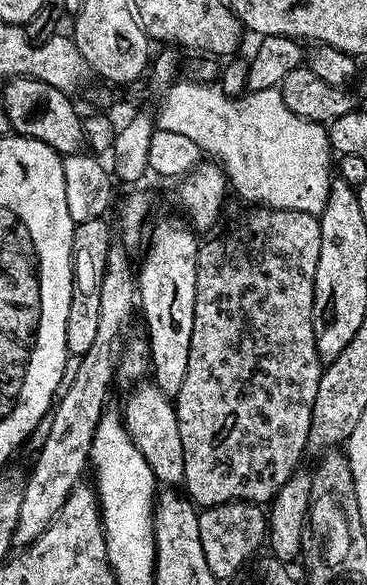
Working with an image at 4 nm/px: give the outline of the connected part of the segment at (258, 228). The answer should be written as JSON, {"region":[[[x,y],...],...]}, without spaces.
{"region":[[[258,206],[250,208],[250,211],[231,228],[227,234],[222,234],[219,238],[214,238],[211,242],[203,241],[198,247],[198,267],[196,268],[196,316],[192,324],[192,340],[188,348],[188,372],[184,372],[184,384],[180,388],[176,399],[176,409],[178,412],[178,423],[180,424],[180,444],[184,444],[184,476],[182,482],[186,490],[190,493],[192,501],[198,508],[207,506],[219,506],[225,502],[253,502],[255,504],[269,503],[274,497],[274,493],[289,480],[295,470],[299,469],[302,454],[307,453],[306,441],[308,440],[308,424],[312,420],[312,404],[316,400],[316,388],[320,384],[320,376],[324,369],[324,364],[319,361],[316,352],[316,342],[312,336],[312,300],[314,299],[314,281],[316,280],[316,260],[320,260],[320,221],[311,211],[308,210],[281,210],[271,206]]]}

